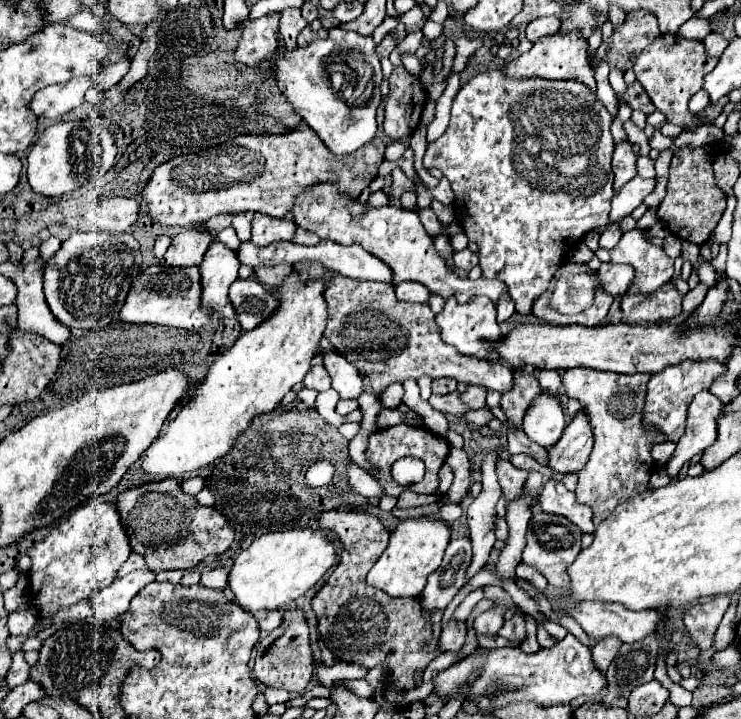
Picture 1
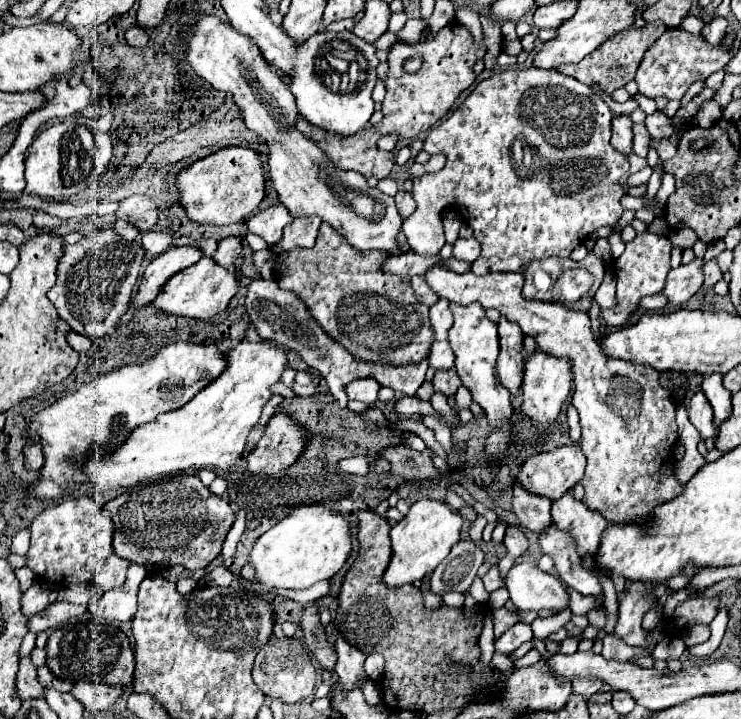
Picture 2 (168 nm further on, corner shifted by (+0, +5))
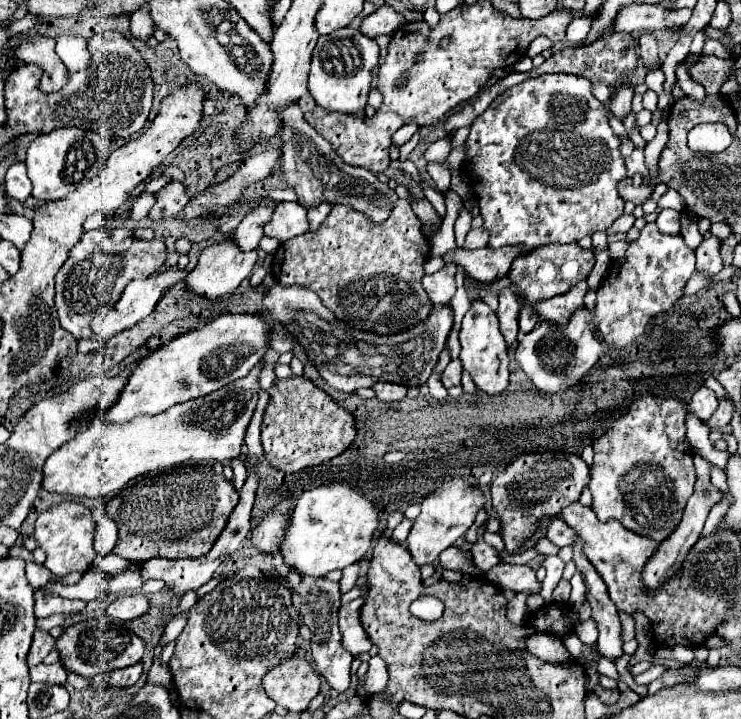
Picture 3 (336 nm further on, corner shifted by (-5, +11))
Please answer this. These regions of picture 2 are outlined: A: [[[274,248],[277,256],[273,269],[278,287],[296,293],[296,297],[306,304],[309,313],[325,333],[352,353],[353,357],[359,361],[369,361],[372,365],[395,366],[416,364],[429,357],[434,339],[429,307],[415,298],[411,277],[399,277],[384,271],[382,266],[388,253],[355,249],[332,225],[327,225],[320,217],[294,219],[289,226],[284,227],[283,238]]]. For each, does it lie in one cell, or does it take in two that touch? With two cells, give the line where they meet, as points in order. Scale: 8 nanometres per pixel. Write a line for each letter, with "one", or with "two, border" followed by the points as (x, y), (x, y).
A: two, border (323, 222), (318, 228), (317, 236), (312, 246), (295, 246), (277, 253)

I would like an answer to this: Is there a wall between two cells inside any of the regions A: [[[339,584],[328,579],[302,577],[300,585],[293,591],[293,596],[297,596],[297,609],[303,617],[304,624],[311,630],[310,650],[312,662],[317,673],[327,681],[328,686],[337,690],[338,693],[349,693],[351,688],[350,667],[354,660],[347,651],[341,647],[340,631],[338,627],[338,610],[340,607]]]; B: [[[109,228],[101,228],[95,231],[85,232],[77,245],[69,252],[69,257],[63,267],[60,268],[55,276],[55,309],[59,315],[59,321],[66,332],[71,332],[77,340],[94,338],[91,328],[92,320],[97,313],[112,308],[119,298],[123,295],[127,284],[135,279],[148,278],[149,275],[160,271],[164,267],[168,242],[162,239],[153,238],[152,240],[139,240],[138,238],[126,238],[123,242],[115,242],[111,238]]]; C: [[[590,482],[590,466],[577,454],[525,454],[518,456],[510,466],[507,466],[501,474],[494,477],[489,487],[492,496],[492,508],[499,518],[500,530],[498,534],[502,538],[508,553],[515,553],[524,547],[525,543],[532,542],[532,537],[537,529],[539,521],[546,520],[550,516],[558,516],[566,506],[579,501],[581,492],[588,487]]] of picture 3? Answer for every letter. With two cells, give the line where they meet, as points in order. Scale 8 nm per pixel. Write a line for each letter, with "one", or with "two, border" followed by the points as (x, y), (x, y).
A: one
B: one
C: one

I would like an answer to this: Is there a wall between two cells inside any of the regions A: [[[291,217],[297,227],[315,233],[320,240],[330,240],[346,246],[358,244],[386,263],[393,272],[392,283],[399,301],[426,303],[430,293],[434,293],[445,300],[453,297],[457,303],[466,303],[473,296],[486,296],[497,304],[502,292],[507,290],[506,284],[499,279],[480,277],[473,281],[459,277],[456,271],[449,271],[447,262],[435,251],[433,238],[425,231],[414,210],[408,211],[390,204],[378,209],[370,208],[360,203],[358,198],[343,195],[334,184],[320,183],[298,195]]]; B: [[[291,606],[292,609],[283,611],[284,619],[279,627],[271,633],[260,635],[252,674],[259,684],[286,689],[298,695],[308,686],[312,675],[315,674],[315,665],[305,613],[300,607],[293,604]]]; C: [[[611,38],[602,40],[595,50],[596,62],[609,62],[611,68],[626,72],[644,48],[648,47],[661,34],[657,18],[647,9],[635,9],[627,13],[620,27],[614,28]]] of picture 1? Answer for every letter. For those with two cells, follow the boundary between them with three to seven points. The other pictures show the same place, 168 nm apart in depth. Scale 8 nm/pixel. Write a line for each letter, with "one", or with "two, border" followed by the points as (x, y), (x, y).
A: two, border (394, 285), (402, 281), (417, 281), (431, 292)
B: one
C: one

